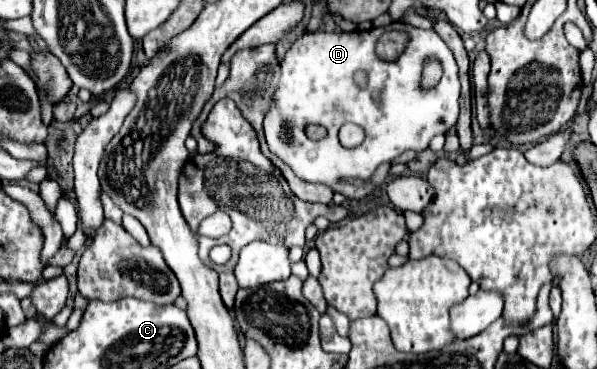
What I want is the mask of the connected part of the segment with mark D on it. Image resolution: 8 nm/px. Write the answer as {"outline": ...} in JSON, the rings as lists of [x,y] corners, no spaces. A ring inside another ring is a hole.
{"outline":[[[392,23],[390,27],[374,27],[370,31],[306,33],[292,43],[280,67],[280,83],[272,95],[270,109],[264,119],[268,147],[300,179],[322,183],[334,193],[342,193],[346,199],[368,197],[374,191],[372,175],[378,165],[396,159],[408,149],[424,151],[434,135],[446,135],[446,131],[458,119],[458,65],[452,51],[434,29],[424,31],[404,23]],[[392,29],[406,31],[410,35],[410,43],[396,61],[386,63],[376,57],[374,45],[382,33]],[[426,59],[438,59],[442,65],[442,79],[430,89],[420,87],[420,73],[424,71]],[[356,71],[366,73],[366,87],[358,87],[354,83]],[[348,121],[366,131],[364,143],[356,149],[344,149],[338,141],[338,129]],[[310,123],[328,129],[322,143],[312,143],[306,137],[304,129]],[[342,177],[362,179],[364,185],[342,185]]]}

